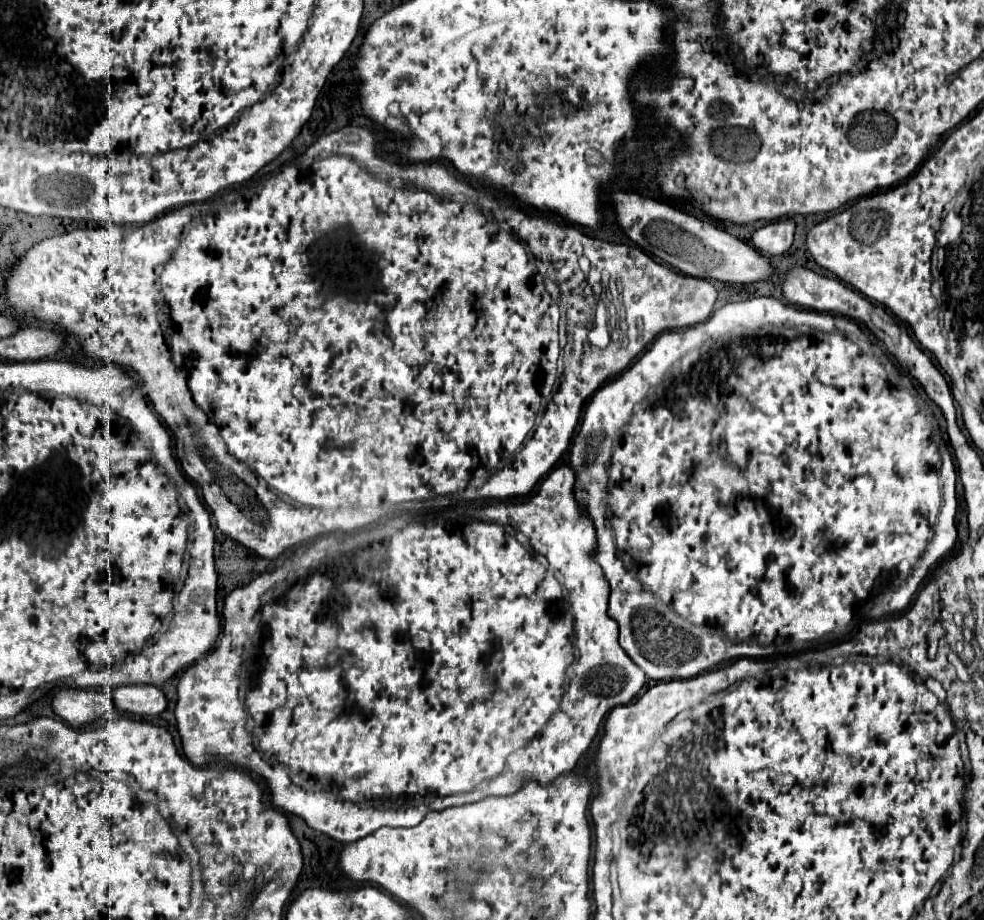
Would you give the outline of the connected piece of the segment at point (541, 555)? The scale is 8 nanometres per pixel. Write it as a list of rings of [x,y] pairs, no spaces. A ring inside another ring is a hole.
[[[563,465],[563,467],[553,469],[543,479],[539,491],[533,497],[527,497],[525,501],[519,501],[519,503],[497,503],[497,505],[491,505],[485,509],[453,507],[453,509],[443,509],[437,515],[419,515],[419,519],[415,517],[411,521],[409,521],[409,517],[399,517],[393,527],[397,529],[397,525],[399,525],[401,529],[397,529],[387,539],[381,539],[379,527],[373,527],[373,529],[367,529],[361,533],[353,533],[353,535],[349,535],[349,539],[344,539],[343,527],[339,531],[323,533],[311,541],[305,541],[298,545],[296,550],[325,539],[324,543],[329,545],[329,549],[323,553],[321,559],[313,561],[309,567],[291,569],[291,575],[289,575],[291,587],[281,595],[281,599],[277,603],[267,603],[263,607],[261,637],[259,637],[259,643],[253,653],[253,677],[251,677],[251,689],[245,689],[247,691],[245,703],[239,697],[239,687],[241,687],[239,673],[241,673],[241,665],[245,659],[243,645],[247,641],[245,625],[251,619],[255,619],[255,615],[261,611],[261,595],[267,593],[269,589],[273,589],[273,583],[279,583],[287,577],[289,563],[285,563],[275,573],[259,575],[245,587],[233,589],[225,599],[223,629],[219,633],[217,647],[207,657],[203,657],[195,665],[187,667],[177,685],[175,717],[177,717],[177,729],[181,733],[185,755],[197,767],[223,762],[227,766],[251,769],[250,773],[267,779],[271,793],[273,793],[271,801],[275,807],[285,809],[287,813],[299,815],[301,819],[305,819],[305,823],[311,829],[321,831],[341,843],[353,843],[357,839],[363,839],[383,825],[413,827],[429,811],[441,811],[441,809],[447,809],[449,805],[463,805],[463,803],[479,801],[487,795],[509,795],[509,793],[515,793],[519,789],[519,785],[527,779],[537,779],[539,783],[549,783],[557,775],[571,771],[575,767],[575,763],[579,761],[579,757],[591,747],[593,739],[597,737],[603,717],[613,707],[631,703],[631,699],[635,699],[637,693],[641,691],[641,687],[645,685],[645,673],[621,649],[621,645],[617,641],[617,623],[607,615],[609,583],[603,579],[599,565],[591,559],[591,553],[595,549],[595,529],[593,529],[591,519],[587,519],[583,515],[579,503],[573,497],[573,483],[575,483],[575,475],[573,475],[571,467]],[[519,537],[527,539],[527,543],[523,545],[519,541]],[[313,573],[321,573],[325,577],[325,579],[321,579],[321,587],[317,589],[315,599],[313,599],[313,595],[315,595],[313,587],[303,587],[307,575],[311,577]],[[301,589],[303,589],[305,601],[299,601]],[[571,597],[573,597],[575,611],[571,607]],[[573,615],[575,615],[573,637],[575,637],[575,647],[579,649],[579,657],[573,657],[573,647],[571,647]],[[247,711],[253,719],[253,735],[257,737],[259,751],[263,751],[263,755],[269,761],[273,761],[273,765],[267,763],[265,759],[261,759],[257,749],[253,747],[253,739],[245,727]],[[279,763],[289,767],[289,771],[309,775],[317,783],[317,789],[309,791],[309,789],[295,785],[289,777],[289,771],[285,767],[281,767]]]

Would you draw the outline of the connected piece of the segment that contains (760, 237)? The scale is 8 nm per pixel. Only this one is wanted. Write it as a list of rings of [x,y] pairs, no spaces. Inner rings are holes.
[[[783,219],[783,221],[773,221],[767,223],[765,227],[757,229],[751,237],[753,247],[767,257],[783,255],[789,251],[793,243],[793,233],[795,233],[795,221],[793,219]]]

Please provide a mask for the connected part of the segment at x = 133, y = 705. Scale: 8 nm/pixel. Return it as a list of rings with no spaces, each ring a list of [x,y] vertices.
[[[121,685],[111,689],[111,699],[119,711],[133,715],[159,715],[167,705],[163,691],[153,685]]]

